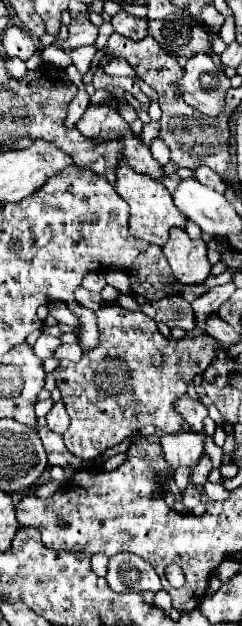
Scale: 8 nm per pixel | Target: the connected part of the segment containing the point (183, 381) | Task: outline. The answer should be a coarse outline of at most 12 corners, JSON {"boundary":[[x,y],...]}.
{"boundary":[[101,306],[99,344],[51,372],[69,452],[95,460],[173,404],[213,362],[197,327],[165,339]]}

